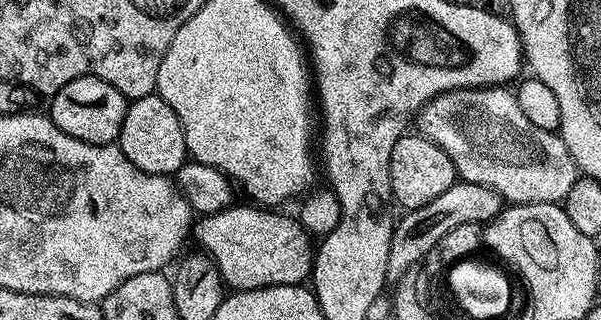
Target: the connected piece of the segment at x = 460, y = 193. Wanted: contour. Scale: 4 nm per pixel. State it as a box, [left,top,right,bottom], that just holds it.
[386,180,504,283]

